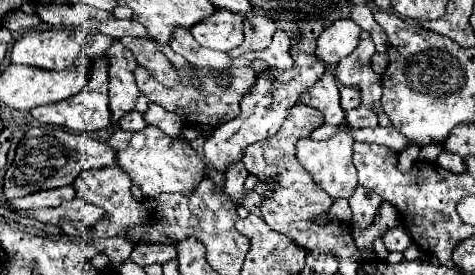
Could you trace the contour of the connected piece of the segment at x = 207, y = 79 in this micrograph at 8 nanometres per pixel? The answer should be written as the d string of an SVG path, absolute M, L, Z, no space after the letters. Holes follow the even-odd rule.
M251 56L249 60L245 58L235 58L233 60L233 68L229 68L229 76L231 76L231 82L227 86L221 86L215 76L213 70L209 68L195 68L195 66L185 66L185 68L175 68L177 76L179 76L179 82L171 88L163 86L147 68L143 66L137 66L135 68L135 82L139 86L139 90L155 104L167 108L167 110L173 110L177 114L181 114L181 120L183 120L183 126L189 126L189 128L195 128L195 126L207 126L211 130L219 128L219 124L225 124L227 120L233 120L239 116L239 102L243 98L243 92L247 92L247 88L251 88L251 84L255 82L255 72L247 72L247 64L251 64L255 56ZM191 70L197 74L199 78L199 84L195 84L195 80L191 78ZM189 116L195 116L195 122L189 122Z

